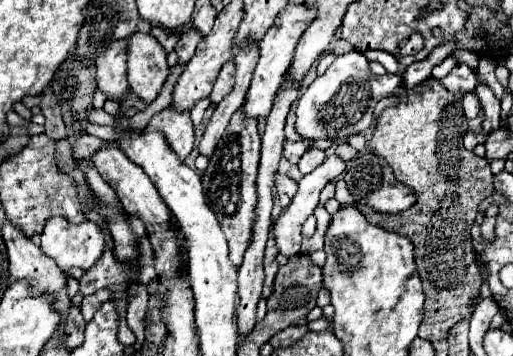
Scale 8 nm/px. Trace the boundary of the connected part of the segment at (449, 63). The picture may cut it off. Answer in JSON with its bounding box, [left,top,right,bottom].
[433,57,457,79]

